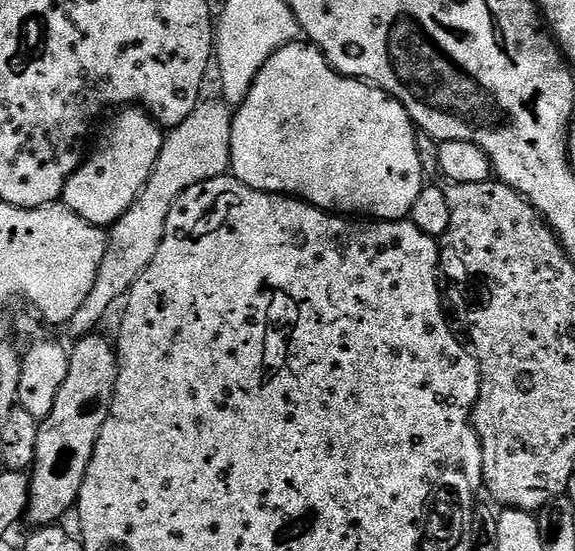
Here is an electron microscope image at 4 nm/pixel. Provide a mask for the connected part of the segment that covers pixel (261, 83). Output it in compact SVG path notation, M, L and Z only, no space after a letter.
M296 39L290 45L281 47L267 60L265 67L253 79L251 89L247 92L247 98L237 106L231 118L231 168L230 172L241 183L245 183L250 189L256 189L262 193L278 193L288 197L298 197L301 201L308 201L319 209L325 209L328 213L336 215L366 215L371 219L381 221L402 221L410 214L413 203L417 203L417 195L421 195L425 184L425 170L419 158L418 139L416 137L417 126L412 121L409 111L397 100L380 89L365 81L359 81L356 77L341 75L327 61L327 56L303 39Z

